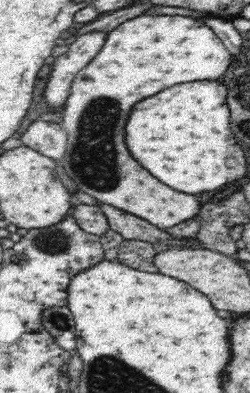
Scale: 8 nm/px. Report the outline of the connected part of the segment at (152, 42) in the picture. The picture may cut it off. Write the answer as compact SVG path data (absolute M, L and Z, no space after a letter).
M141 16L117 26L105 40L99 56L87 64L73 80L71 91L63 106L63 120L60 126L68 134L68 144L62 157L63 168L67 176L77 185L77 190L89 194L99 203L124 210L153 226L167 230L176 224L185 223L197 218L203 202L197 195L176 191L174 188L155 180L145 168L135 162L123 142L123 128L131 108L163 88L171 88L175 84L193 82L193 80L217 80L227 72L231 64L231 56L215 32L195 18L185 16Z

